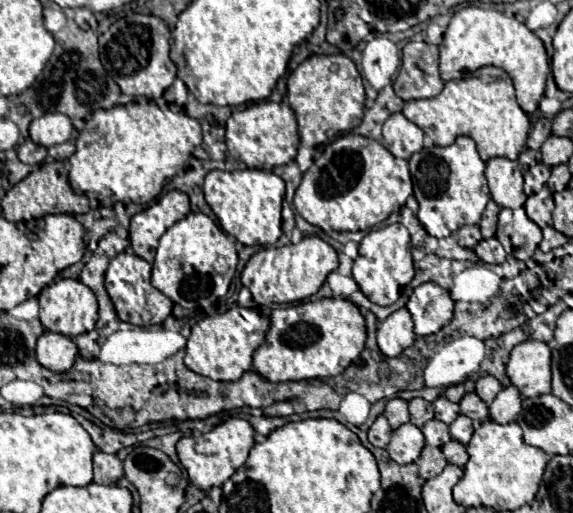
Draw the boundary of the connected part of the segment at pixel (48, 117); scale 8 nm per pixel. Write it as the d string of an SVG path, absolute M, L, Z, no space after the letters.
M50 112L50 114L44 114L44 116L32 120L30 138L34 144L50 148L54 144L62 144L62 142L70 140L72 130L74 130L74 126L66 114Z

